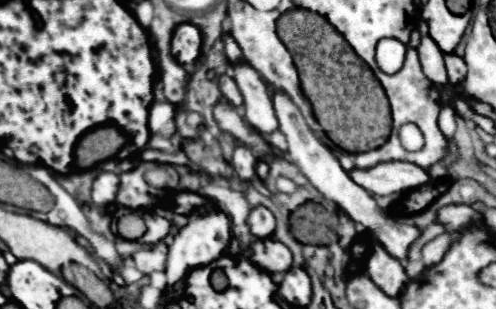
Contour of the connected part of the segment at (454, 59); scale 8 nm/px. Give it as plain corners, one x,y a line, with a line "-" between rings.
444,53
444,63
448,69
448,77
452,81
452,85
458,85
458,81
464,79
466,75
466,63
462,57
458,57
456,53

